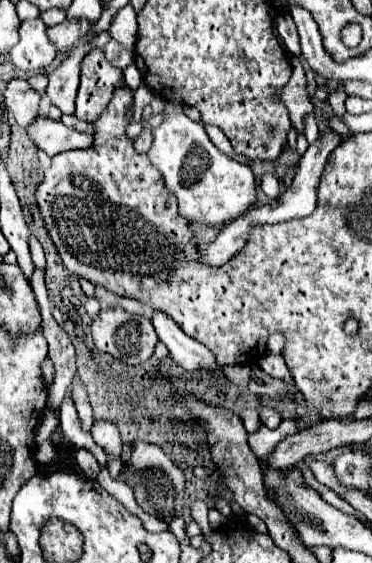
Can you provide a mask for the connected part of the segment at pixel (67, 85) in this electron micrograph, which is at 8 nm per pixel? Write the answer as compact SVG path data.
M108 32L98 34L96 38L92 38L88 44L80 44L76 48L72 48L72 52L68 54L68 58L48 74L48 96L52 100L52 104L56 104L62 114L74 114L74 100L76 100L76 92L78 92L78 84L80 84L80 64L84 60L84 56L92 50L92 48L104 48L110 40Z

